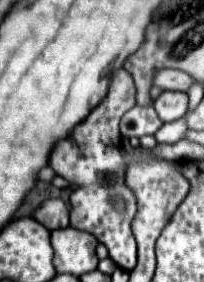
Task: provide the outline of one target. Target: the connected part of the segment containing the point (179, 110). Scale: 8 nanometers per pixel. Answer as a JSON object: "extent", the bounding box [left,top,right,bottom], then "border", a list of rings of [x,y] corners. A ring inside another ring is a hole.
{"extent":[154,92,188,122],"border":[[[162,92],[154,100],[154,108],[162,122],[178,120],[188,112],[188,94],[186,92]]]}

